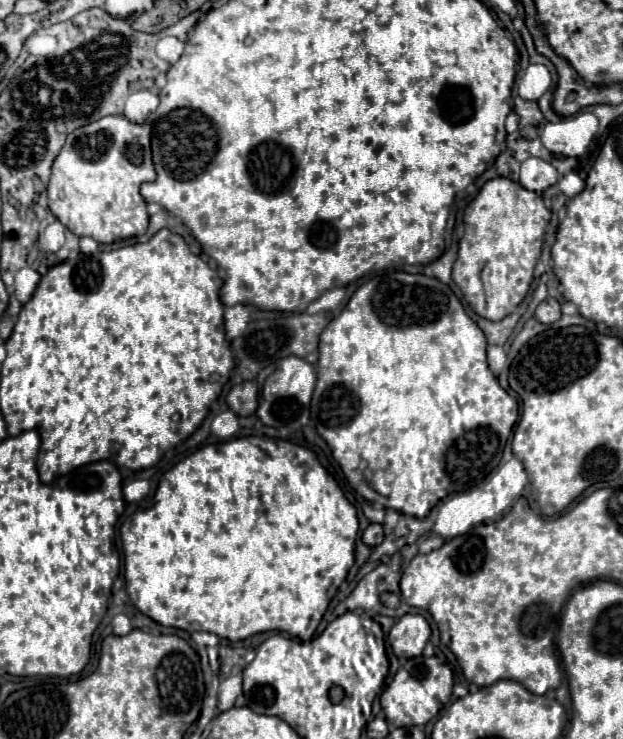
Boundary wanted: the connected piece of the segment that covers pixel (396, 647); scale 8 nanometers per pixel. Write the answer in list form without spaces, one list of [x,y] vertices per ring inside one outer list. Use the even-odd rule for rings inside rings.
[[[403,615],[389,633],[389,643],[399,659],[419,657],[431,637],[431,627],[421,615]]]

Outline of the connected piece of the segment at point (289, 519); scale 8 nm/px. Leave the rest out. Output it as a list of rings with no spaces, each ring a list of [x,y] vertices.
[[[239,437],[239,439],[205,445],[193,455],[189,455],[185,461],[177,463],[173,469],[169,469],[159,481],[159,487],[155,493],[155,505],[127,517],[127,521],[123,521],[119,531],[121,531],[123,555],[125,555],[127,593],[133,605],[141,613],[157,621],[159,625],[185,629],[189,633],[209,631],[229,641],[241,641],[255,633],[265,633],[265,631],[283,631],[307,643],[315,635],[323,613],[327,611],[333,595],[337,593],[339,585],[345,581],[349,569],[355,563],[353,547],[355,547],[355,539],[359,531],[359,521],[357,521],[357,509],[349,503],[339,483],[319,463],[317,455],[311,449],[295,445],[285,439]]]

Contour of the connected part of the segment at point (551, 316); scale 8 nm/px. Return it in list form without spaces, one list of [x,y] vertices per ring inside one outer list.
[[[547,297],[547,299],[537,307],[535,317],[537,317],[537,321],[541,321],[541,323],[545,323],[545,325],[559,321],[559,319],[561,319],[561,305],[559,305],[559,301],[553,299],[553,297]]]

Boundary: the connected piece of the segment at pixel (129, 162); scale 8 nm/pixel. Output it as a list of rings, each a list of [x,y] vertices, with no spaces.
[[[109,115],[69,133],[51,169],[47,187],[51,213],[77,237],[87,235],[97,243],[141,237],[149,215],[139,187],[155,179],[149,139],[149,123],[139,125],[123,115]]]

